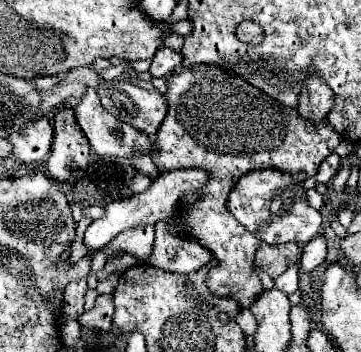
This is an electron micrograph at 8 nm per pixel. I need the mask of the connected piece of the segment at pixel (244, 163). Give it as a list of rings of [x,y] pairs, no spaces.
[[[196,65],[192,69],[182,67],[166,79],[166,85],[168,85],[168,91],[166,91],[168,113],[162,125],[158,127],[158,133],[154,137],[156,147],[150,153],[150,157],[160,173],[168,173],[176,169],[202,169],[208,173],[208,181],[202,187],[180,197],[176,207],[176,217],[184,219],[184,233],[188,233],[188,239],[198,241],[220,263],[216,269],[212,269],[212,281],[210,281],[212,293],[220,297],[224,295],[234,297],[240,303],[240,307],[248,307],[258,297],[258,293],[264,291],[260,279],[252,273],[252,261],[260,241],[258,237],[250,235],[246,227],[240,225],[234,219],[234,215],[228,211],[226,207],[228,193],[232,191],[236,181],[248,171],[270,169],[270,167],[276,167],[278,171],[292,175],[294,181],[302,183],[304,179],[316,175],[318,165],[338,147],[340,135],[334,129],[330,129],[328,121],[322,121],[320,125],[310,125],[306,123],[306,119],[298,115],[296,109],[284,107],[282,103],[274,101],[270,95],[254,89],[242,77],[226,75],[222,73],[222,69],[210,69],[208,65],[200,65],[200,67]]]

